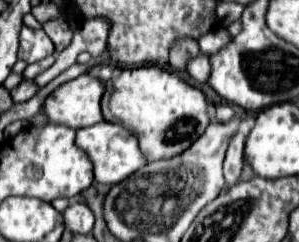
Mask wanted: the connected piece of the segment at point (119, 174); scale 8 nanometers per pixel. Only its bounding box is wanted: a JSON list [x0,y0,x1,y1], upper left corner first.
[75,122,145,184]

